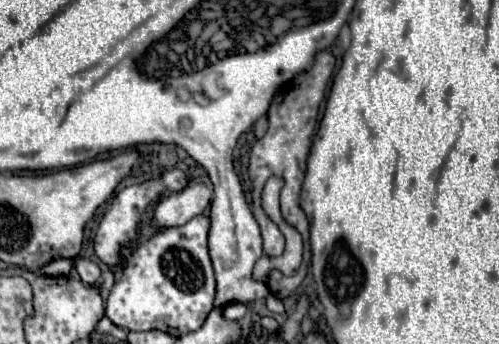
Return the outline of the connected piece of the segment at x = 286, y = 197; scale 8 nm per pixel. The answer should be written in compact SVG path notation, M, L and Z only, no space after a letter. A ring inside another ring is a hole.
M319 52L311 70L293 78L291 82L285 84L285 88L281 88L275 94L271 108L269 108L269 130L263 138L259 138L255 142L255 146L251 150L251 162L249 162L249 180L253 182L253 206L251 206L251 210L253 210L253 216L259 224L259 228L261 228L261 234L263 234L263 252L267 256L275 258L275 256L281 256L283 248L285 248L285 238L283 238L279 226L275 222L271 222L271 218L261 208L261 190L263 190L263 184L267 182L269 176L279 176L285 180L285 184L281 188L281 214L283 214L283 220L301 234L303 244L305 244L305 256L303 256L303 262L301 262L301 268L297 274L283 276L281 272L269 272L265 284L271 290L271 294L277 298L291 296L297 290L297 286L303 282L307 268L309 268L309 256L311 256L309 254L309 222L307 222L307 216L303 214L303 210L299 208L299 190L301 190L301 184L305 178L307 154L309 154L311 136L313 136L313 130L317 124L319 104L325 98L325 90L327 90L329 78L333 74L333 66L335 66L333 54Z

